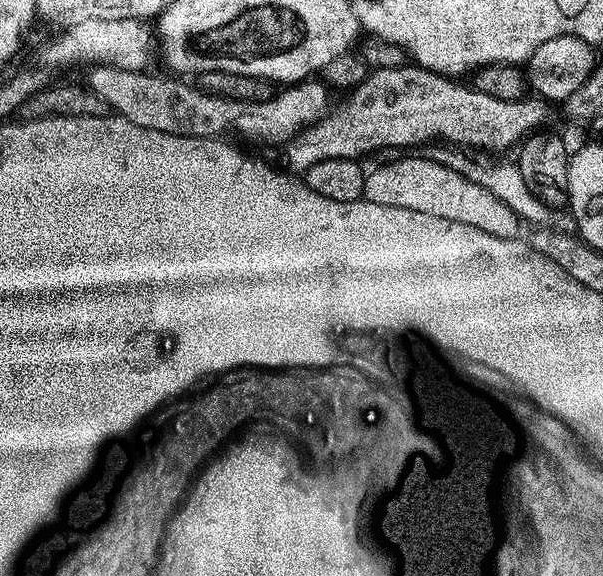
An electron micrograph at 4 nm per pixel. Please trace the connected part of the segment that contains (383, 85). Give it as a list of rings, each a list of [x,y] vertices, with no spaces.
[[[418,65],[372,70],[364,82],[346,97],[348,99],[336,111],[328,110],[286,144],[287,163],[292,167],[288,168],[292,172],[304,173],[317,162],[328,161],[330,158],[358,160],[361,155],[367,155],[370,151],[379,151],[382,147],[411,147],[414,143],[423,143],[426,139],[435,136],[449,139],[453,145],[469,143],[487,149],[503,149],[540,128],[537,126],[546,119],[548,107],[548,104],[539,97],[497,101],[497,97],[489,97],[489,93],[481,93],[473,85],[467,84],[466,87],[463,81],[438,75],[436,71]]]

